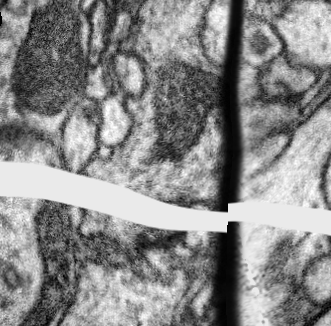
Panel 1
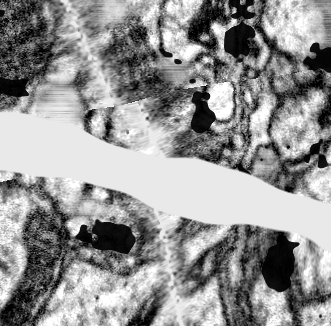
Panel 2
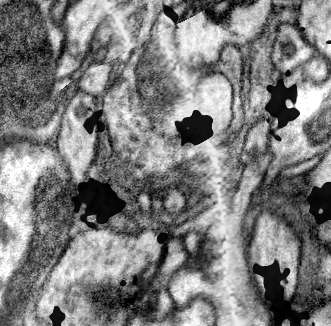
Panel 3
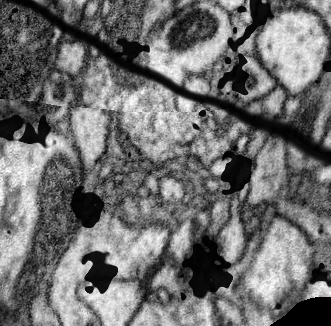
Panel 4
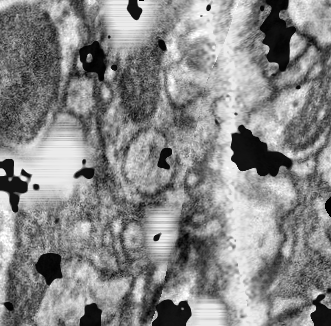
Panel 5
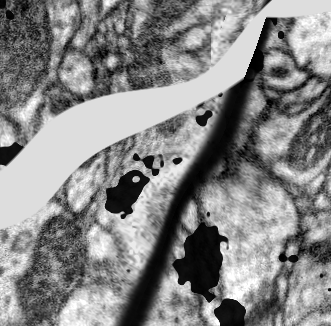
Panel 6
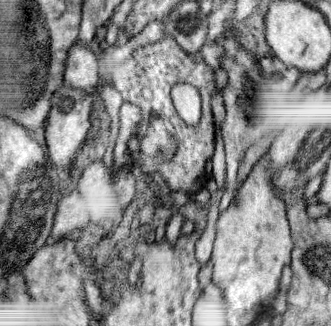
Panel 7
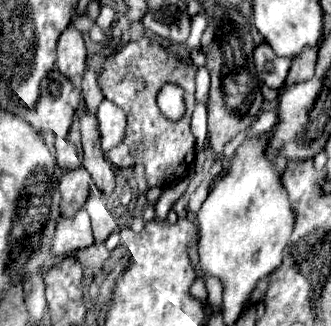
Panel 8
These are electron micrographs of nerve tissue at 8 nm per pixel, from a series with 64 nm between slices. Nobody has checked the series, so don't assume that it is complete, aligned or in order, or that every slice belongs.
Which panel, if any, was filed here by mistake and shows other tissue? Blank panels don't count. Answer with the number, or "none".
none

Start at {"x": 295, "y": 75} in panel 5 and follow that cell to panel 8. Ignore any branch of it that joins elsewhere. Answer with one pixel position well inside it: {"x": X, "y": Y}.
{"x": 304, "y": 66}

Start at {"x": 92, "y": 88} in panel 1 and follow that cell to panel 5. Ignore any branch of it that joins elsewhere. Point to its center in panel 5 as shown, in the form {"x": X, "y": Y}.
{"x": 81, "y": 100}

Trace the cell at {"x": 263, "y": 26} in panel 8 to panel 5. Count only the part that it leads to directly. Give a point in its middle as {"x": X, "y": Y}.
{"x": 321, "y": 3}

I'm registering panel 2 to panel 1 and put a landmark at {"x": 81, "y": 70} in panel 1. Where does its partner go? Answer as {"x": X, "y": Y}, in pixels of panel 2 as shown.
{"x": 36, "y": 60}

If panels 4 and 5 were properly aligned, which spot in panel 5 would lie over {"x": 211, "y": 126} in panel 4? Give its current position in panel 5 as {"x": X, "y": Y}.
{"x": 181, "y": 158}

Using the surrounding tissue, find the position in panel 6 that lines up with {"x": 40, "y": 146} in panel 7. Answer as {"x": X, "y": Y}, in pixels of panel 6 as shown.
{"x": 61, "y": 198}

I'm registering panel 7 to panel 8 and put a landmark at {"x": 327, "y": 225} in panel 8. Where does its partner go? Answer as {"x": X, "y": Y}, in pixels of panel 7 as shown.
{"x": 330, "y": 241}

